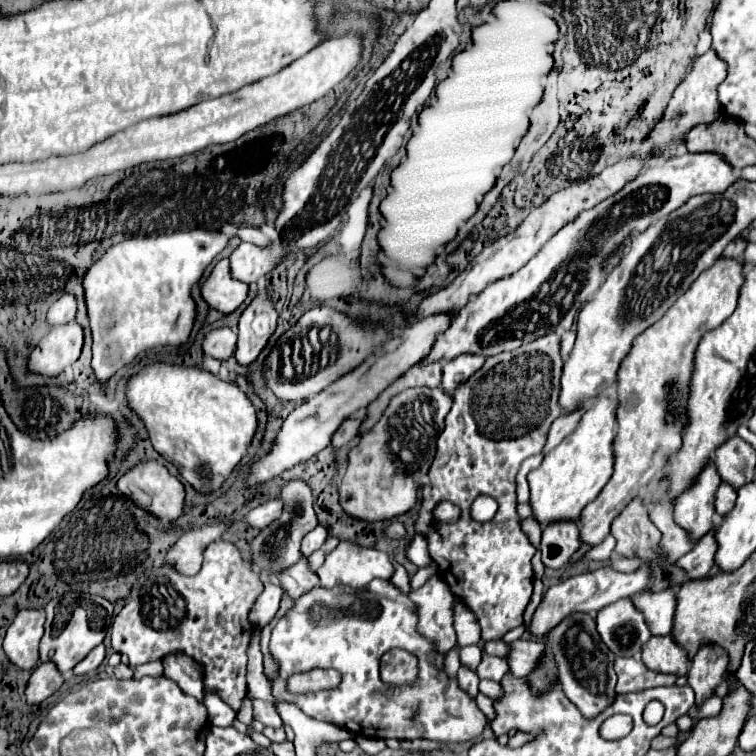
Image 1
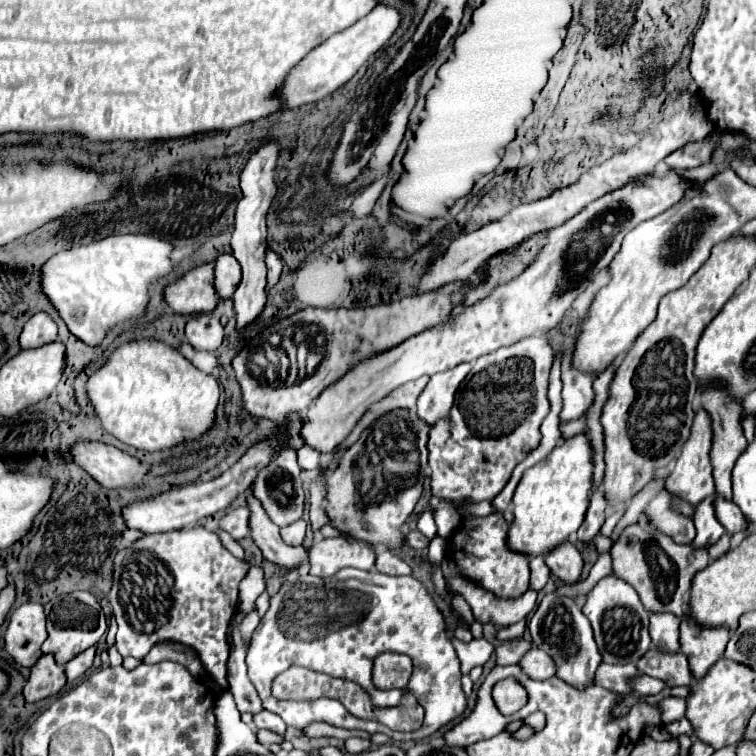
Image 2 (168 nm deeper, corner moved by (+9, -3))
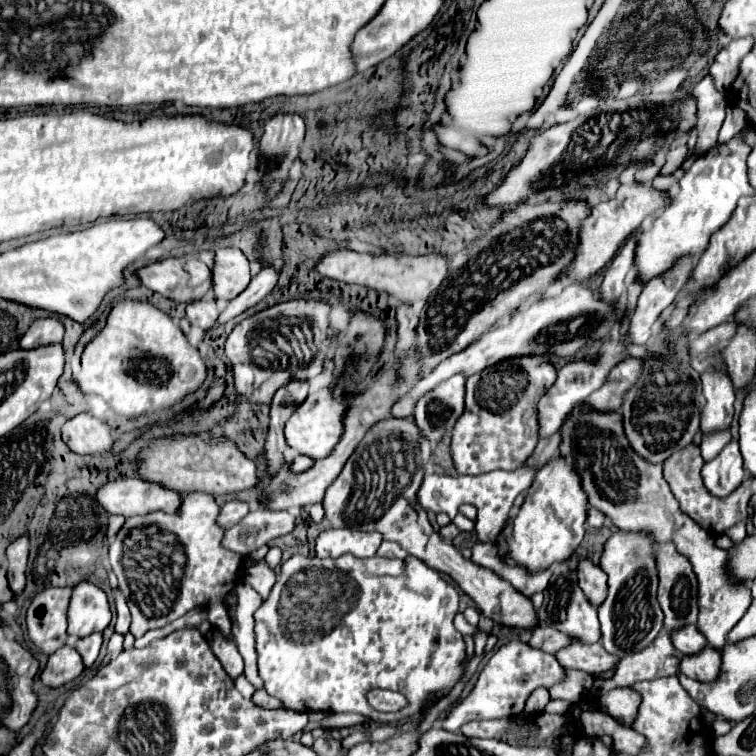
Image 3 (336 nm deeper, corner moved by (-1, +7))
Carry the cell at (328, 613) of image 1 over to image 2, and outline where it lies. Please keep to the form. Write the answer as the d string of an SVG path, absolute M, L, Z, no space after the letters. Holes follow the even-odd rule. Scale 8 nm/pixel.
M352 572L336 574L332 578L306 576L294 586L284 584L270 600L270 608L252 636L246 666L264 708L278 714L288 726L298 730L304 730L312 722L326 722L338 728L366 730L368 734L382 732L396 742L420 742L460 718L466 710L466 696L460 684L460 662L452 642L446 638L444 616L436 608L432 594L412 576L388 576L388 586L374 586L356 578ZM380 648L392 648L394 652L412 658L414 672L410 690L426 712L422 728L412 734L392 732L374 718L356 718L338 700L318 698L282 702L270 694L270 682L274 676L290 666L304 666L334 678L348 678L368 692L374 706L390 708L396 704L396 692L382 692L372 684L372 662L380 654Z

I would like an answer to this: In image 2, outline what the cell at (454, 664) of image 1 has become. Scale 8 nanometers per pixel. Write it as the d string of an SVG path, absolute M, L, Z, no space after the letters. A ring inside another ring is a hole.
M392 550L378 554L376 570L382 574L388 574L388 576L410 576L412 574L412 568L402 558L398 558Z

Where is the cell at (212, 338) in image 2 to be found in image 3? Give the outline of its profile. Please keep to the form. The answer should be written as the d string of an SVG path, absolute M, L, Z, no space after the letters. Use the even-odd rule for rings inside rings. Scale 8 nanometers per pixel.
M200 298L186 306L186 318L190 320L192 326L198 326L202 330L214 328L218 314L220 314L218 304L216 304L216 300L210 300L210 298Z

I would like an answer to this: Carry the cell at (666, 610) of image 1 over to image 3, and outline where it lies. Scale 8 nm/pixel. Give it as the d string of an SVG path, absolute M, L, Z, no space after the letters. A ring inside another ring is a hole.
M686 626L686 630L678 630L678 634L674 634L674 646L684 656L694 656L706 648L706 638L696 626Z

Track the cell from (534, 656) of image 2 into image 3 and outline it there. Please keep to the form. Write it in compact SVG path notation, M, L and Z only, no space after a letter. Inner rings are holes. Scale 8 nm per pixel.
M602 642L596 644L574 644L566 646L562 654L556 654L560 666L564 668L574 668L574 670L584 670L592 676L600 676L608 670L614 670L618 666L620 658L614 654L608 654L602 646Z

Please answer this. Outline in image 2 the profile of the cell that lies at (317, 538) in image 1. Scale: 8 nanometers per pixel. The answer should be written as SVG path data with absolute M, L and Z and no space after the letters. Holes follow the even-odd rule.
M300 520L300 522L296 522L296 524L288 526L288 528L282 528L280 534L282 534L282 538L284 538L286 544L298 546L298 544L304 542L304 536L306 536L306 522Z

